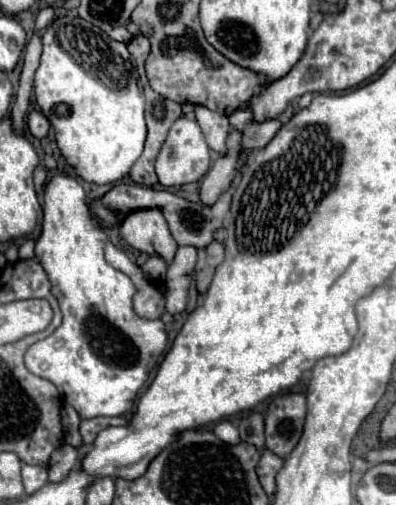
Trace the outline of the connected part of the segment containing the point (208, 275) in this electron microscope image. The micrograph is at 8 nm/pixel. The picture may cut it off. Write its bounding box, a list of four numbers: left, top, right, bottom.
[196,241,224,297]

